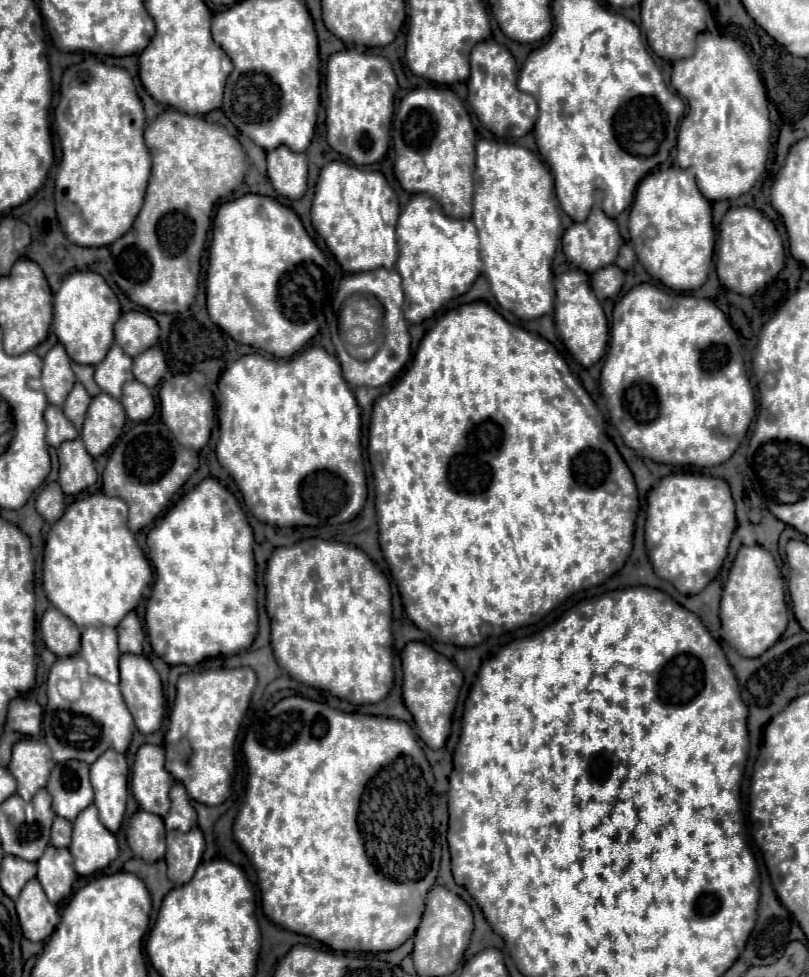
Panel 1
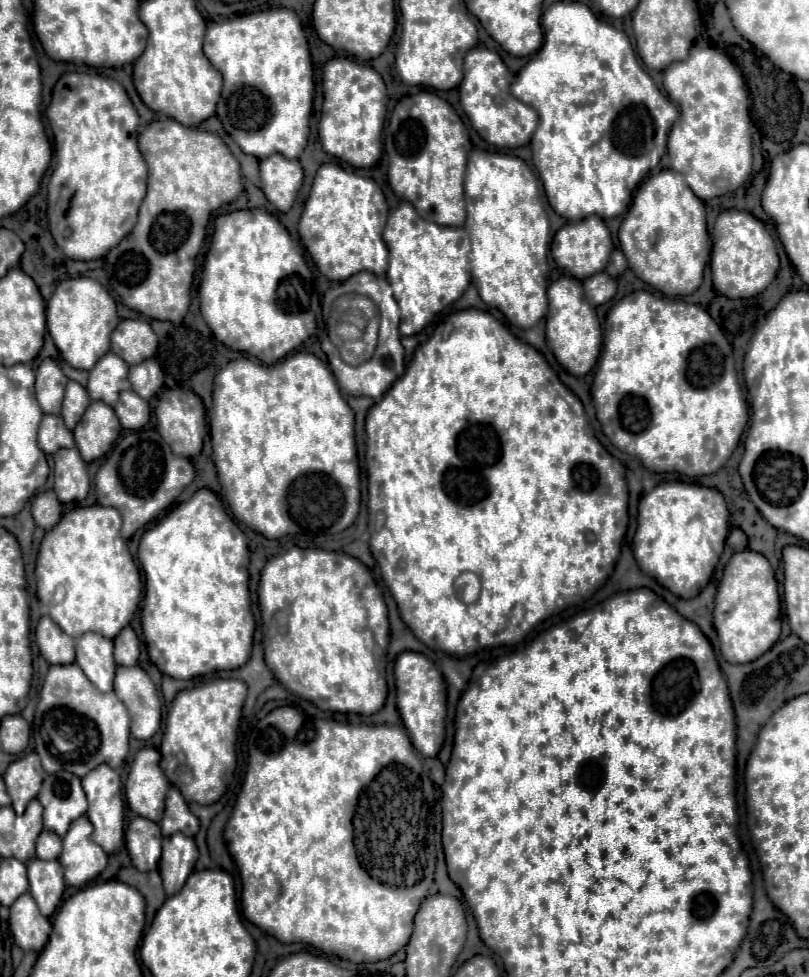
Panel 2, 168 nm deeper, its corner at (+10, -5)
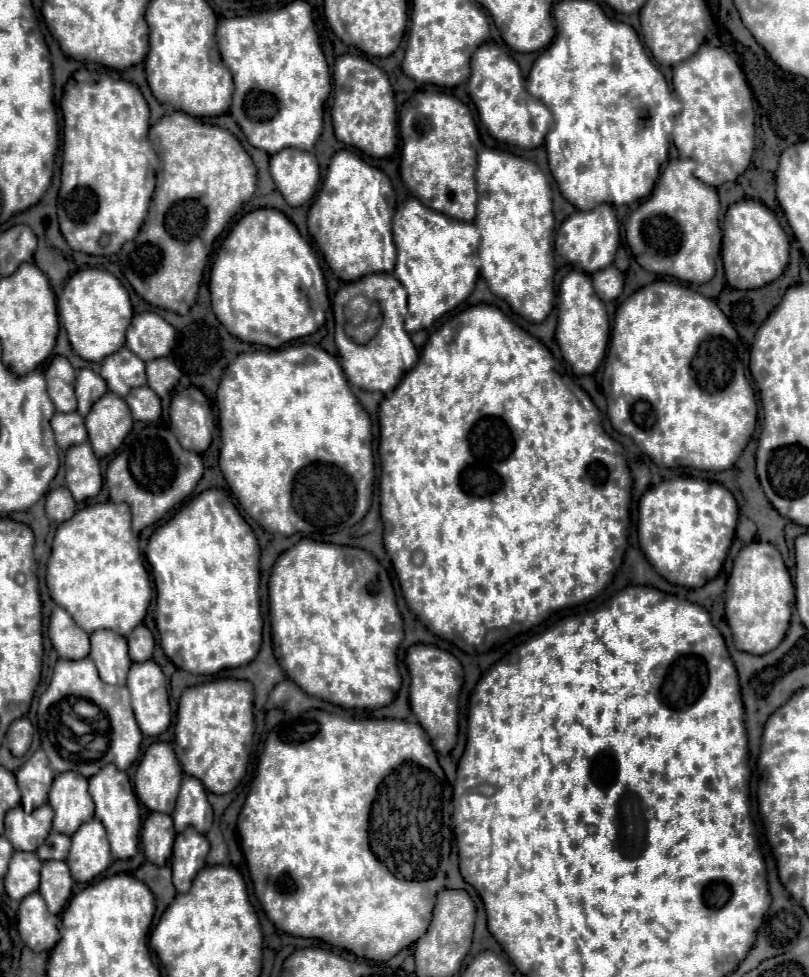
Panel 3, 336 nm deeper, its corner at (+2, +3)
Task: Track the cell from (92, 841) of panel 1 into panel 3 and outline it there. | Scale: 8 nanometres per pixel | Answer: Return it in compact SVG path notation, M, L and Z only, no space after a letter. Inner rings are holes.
M92 818L78 828L72 836L72 848L66 862L76 882L90 882L110 866L112 852L100 820Z

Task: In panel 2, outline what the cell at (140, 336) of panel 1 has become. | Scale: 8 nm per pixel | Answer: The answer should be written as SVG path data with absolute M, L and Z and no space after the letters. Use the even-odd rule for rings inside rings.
M122 320L112 332L112 352L128 364L152 358L158 348L158 338L146 320Z

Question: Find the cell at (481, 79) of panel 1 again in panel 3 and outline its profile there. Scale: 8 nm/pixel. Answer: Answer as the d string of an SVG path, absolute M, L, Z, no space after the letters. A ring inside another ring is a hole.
M482 44L472 56L472 76L467 86L470 98L478 108L480 122L496 140L524 150L544 144L546 134L554 126L552 112L538 98L526 92L520 66L506 50L498 48L496 44Z

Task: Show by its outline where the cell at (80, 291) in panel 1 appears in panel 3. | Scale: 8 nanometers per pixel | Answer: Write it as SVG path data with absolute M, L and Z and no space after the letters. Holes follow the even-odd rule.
M80 270L64 286L58 298L58 320L68 332L68 340L74 352L90 362L102 362L108 354L114 354L124 346L124 334L132 320L132 304L128 290L122 282L106 270Z

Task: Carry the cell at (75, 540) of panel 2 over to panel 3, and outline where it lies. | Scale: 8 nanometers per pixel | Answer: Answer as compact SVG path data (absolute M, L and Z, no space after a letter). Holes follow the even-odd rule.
M90 504L78 510L68 522L62 522L56 530L52 542L52 554L48 558L46 584L52 600L62 606L74 622L88 634L92 630L116 630L120 636L128 636L146 616L148 606L152 602L152 582L150 574L144 568L144 560L140 554L140 546L130 528L130 506L128 504Z

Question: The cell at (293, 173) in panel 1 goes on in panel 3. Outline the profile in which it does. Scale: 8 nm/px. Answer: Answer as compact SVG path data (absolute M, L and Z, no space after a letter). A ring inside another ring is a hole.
M284 148L270 156L270 174L290 206L308 202L320 182L320 168L312 152Z

